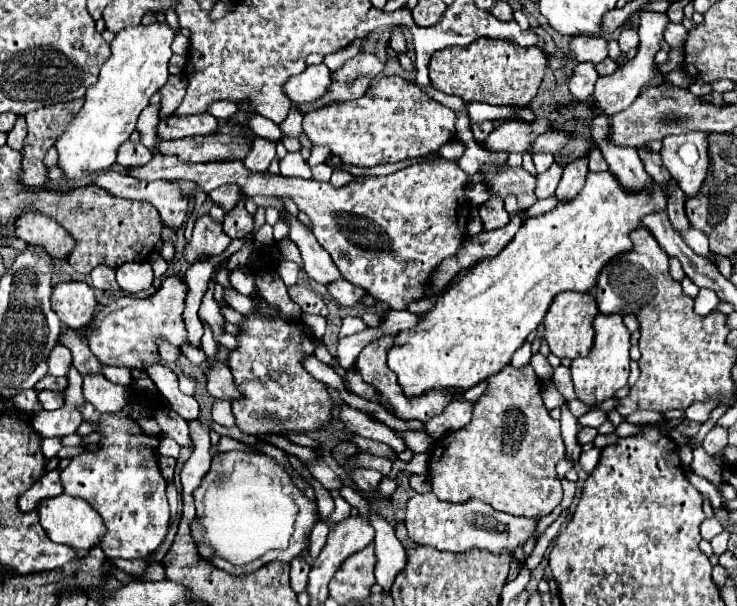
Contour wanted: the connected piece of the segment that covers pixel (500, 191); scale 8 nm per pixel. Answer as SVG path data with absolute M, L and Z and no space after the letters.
M507 165L499 167L481 167L481 171L485 173L485 183L491 187L493 195L497 197L507 197L509 193L517 195L519 201L519 209L529 209L535 201L535 185L537 185L537 177L527 173L523 167L511 169Z

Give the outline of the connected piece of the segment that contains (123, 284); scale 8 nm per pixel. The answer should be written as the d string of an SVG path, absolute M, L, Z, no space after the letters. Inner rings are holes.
M147 261L125 263L117 267L117 283L125 293L137 293L149 289L153 283L153 269Z

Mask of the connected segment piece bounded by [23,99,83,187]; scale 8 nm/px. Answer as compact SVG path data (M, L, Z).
M77 99L77 101L69 101L69 103L47 105L47 107L41 107L41 109L33 111L33 113L25 115L27 129L29 129L29 135L27 135L25 147L23 147L23 167L25 167L23 183L25 185L43 187L45 183L49 183L49 167L43 163L45 153L55 145L57 137L65 131L65 125L69 125L69 121L73 121L73 117L81 111L81 105L83 105L83 99Z

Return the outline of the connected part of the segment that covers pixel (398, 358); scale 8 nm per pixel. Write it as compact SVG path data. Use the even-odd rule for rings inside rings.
M599 171L599 173L589 173L587 175L587 183L585 187L577 193L577 197L573 197L573 201L559 201L559 205L549 211L549 213L543 213L539 217L529 217L523 227L519 229L517 237L513 237L513 241L507 245L497 257L491 257L491 259L485 259L485 261L479 261L451 291L447 291L443 297L437 299L437 305L425 313L425 317L421 319L421 323L409 331L401 331L397 337L395 337L395 345L389 349L389 355L387 355L387 363L389 363L389 369L393 373L397 373L399 377L399 385L403 389L403 393L407 397L415 397L415 395L421 395L429 389L459 389L459 391L465 391L477 383L481 383L483 379L491 377L493 373L499 373L505 365L509 365L513 353L525 343L527 335L531 331L535 331L539 327L539 323L543 321L543 317L547 315L547 309L551 305L551 301L555 299L557 293L563 293L563 291L589 291L593 289L593 285L597 285L597 277L603 269L603 265L607 261L611 261L613 257L617 257L617 253L625 253L629 247L633 247L631 243L631 237L629 233L637 227L641 227L641 217L649 215L649 213L659 213L659 211L665 211L667 209L667 187L673 187L677 185L677 179L669 179L665 185L659 185L659 183L651 183L651 191L649 189L641 189L641 191L627 191L609 171Z

